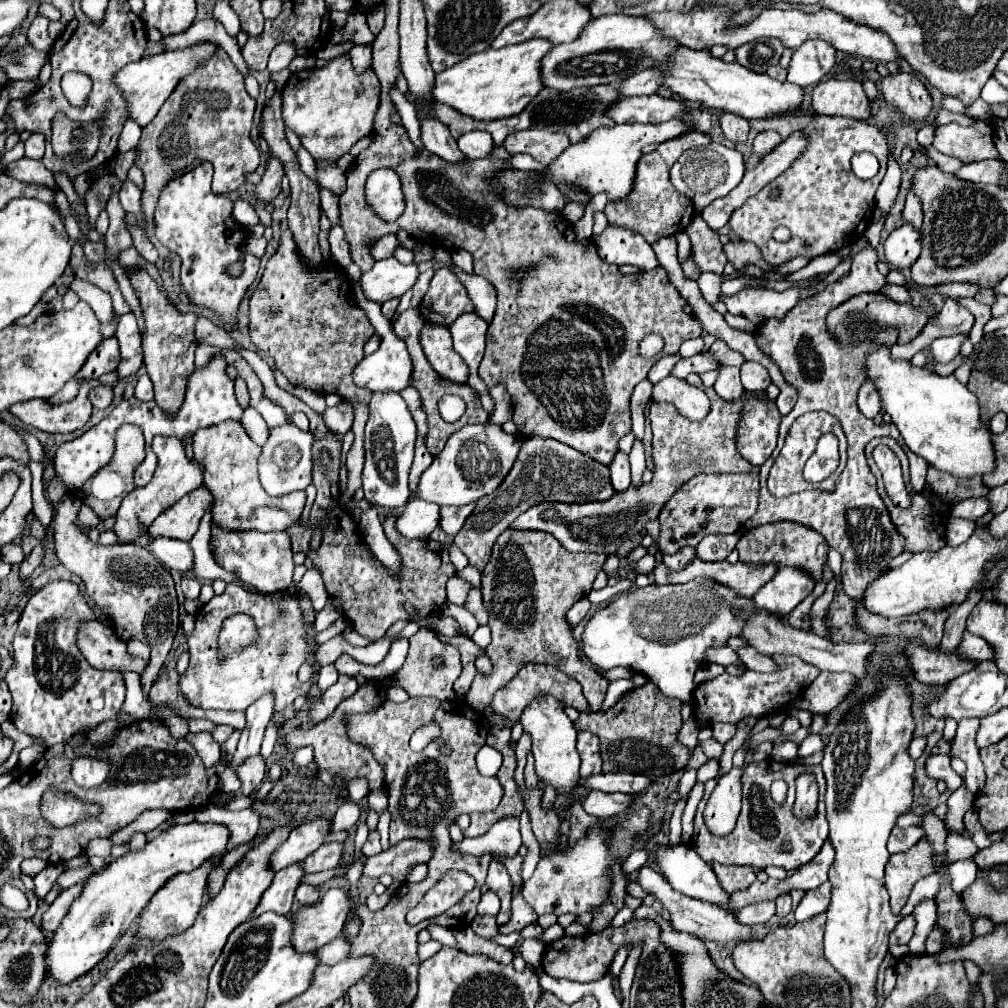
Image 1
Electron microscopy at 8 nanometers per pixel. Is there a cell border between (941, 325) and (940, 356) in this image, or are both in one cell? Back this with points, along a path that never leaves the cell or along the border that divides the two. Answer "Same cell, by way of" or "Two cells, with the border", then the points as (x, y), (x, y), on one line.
Two cells, with the border (929, 348), (930, 345), (935, 340), (937, 340), (937, 338), (952, 336), (960, 333), (968, 333)

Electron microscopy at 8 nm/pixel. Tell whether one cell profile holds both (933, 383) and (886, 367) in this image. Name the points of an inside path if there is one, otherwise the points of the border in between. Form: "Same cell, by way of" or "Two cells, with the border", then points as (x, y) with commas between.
Same cell, by way of (910, 378)

